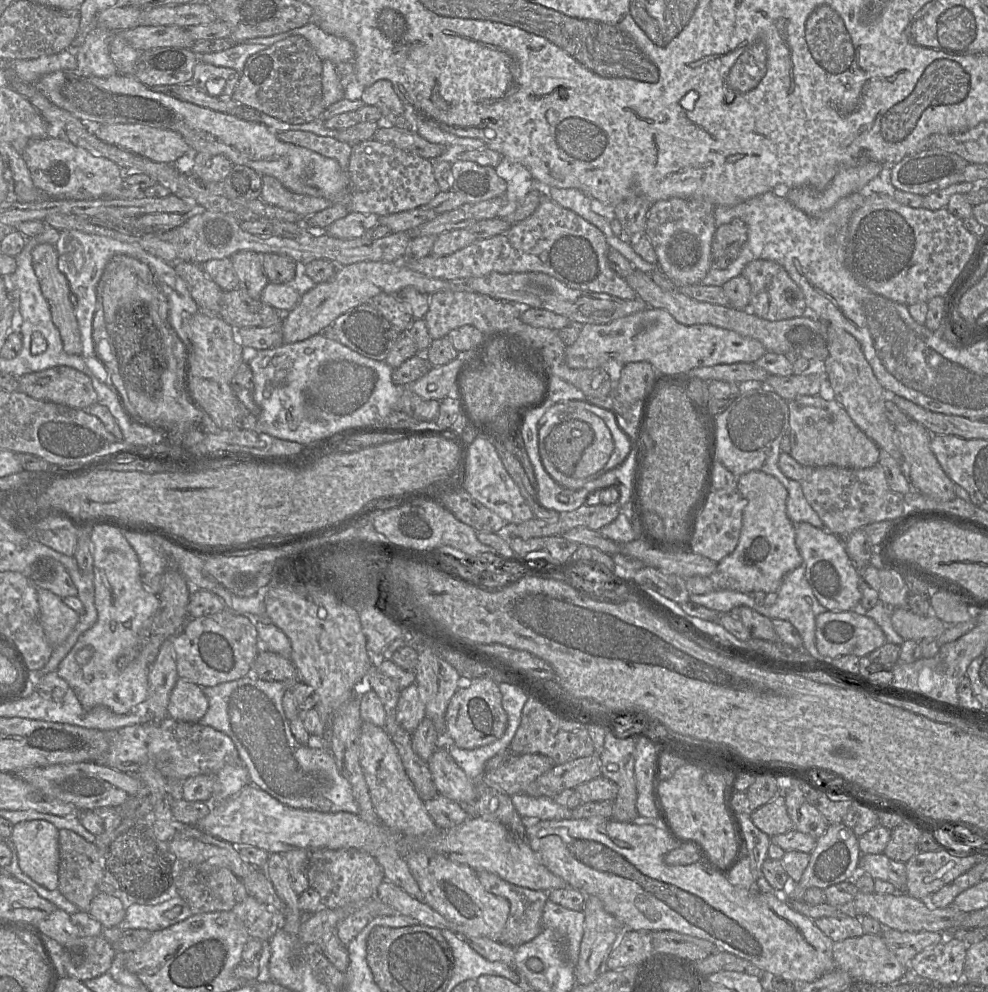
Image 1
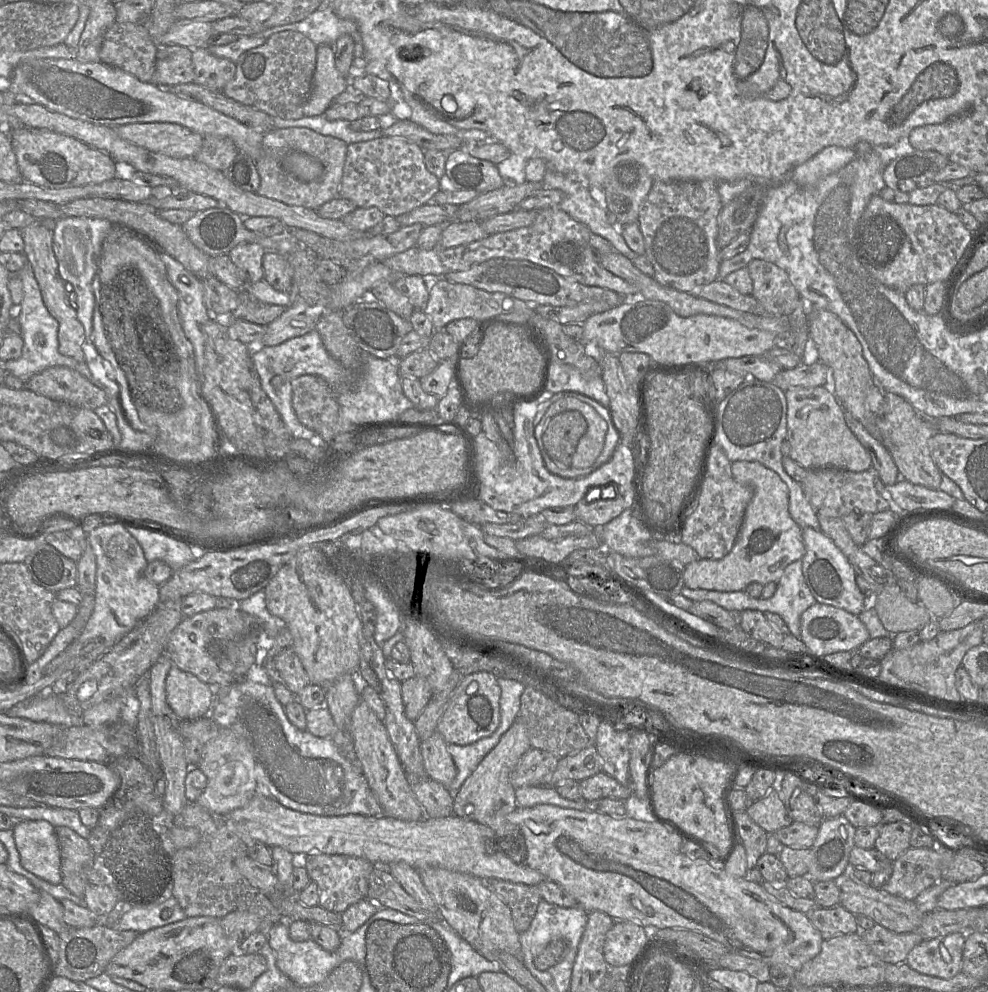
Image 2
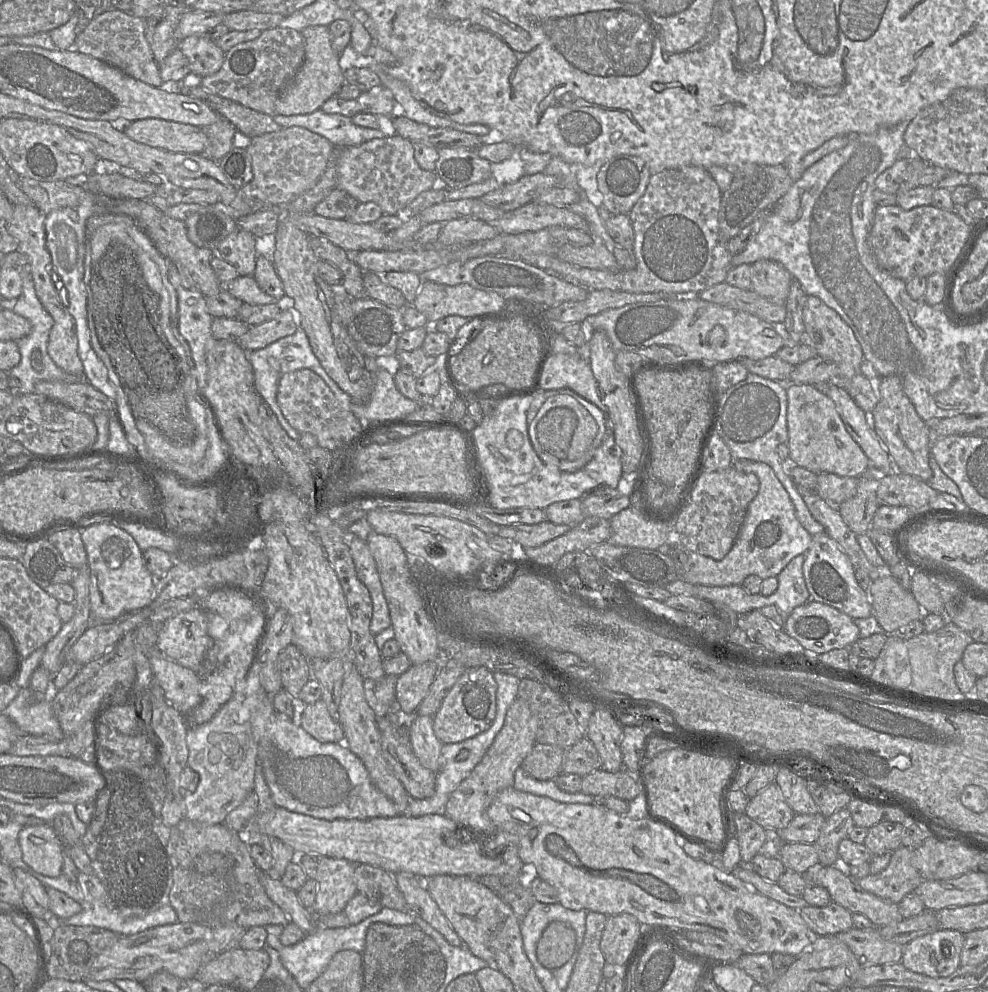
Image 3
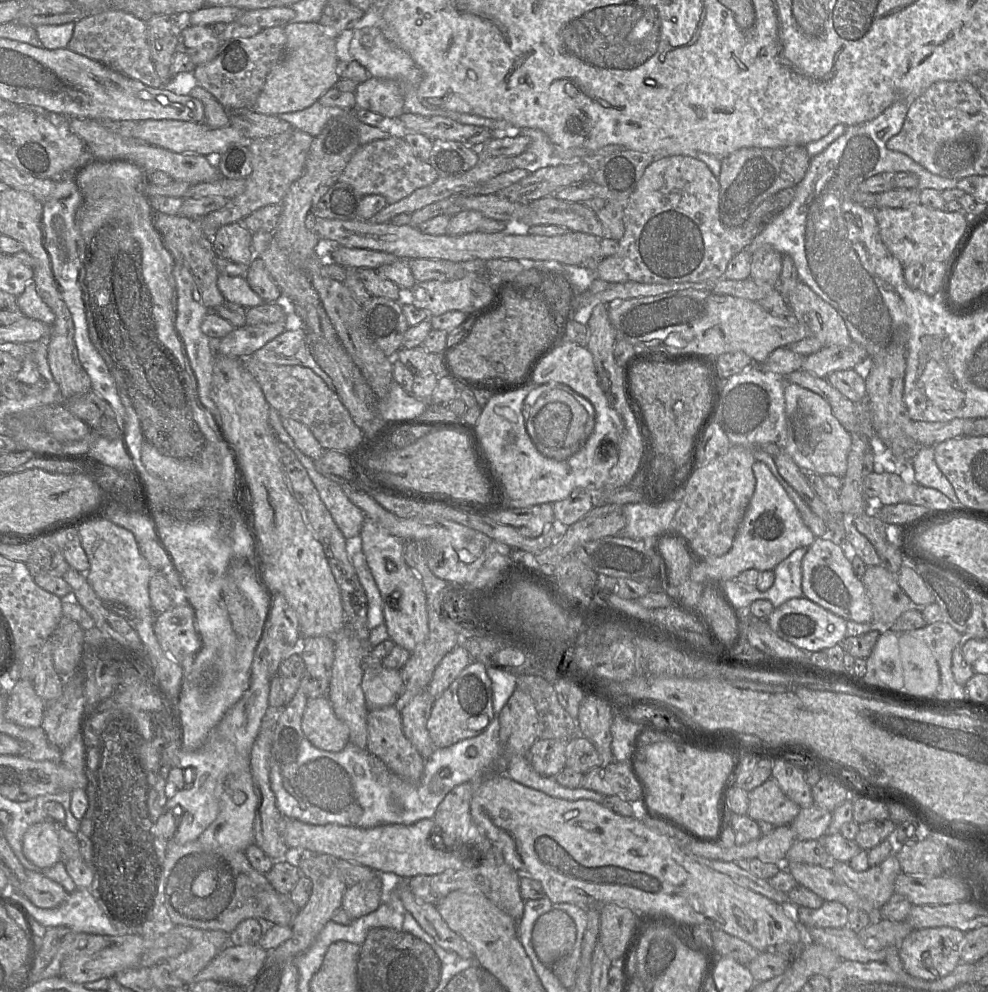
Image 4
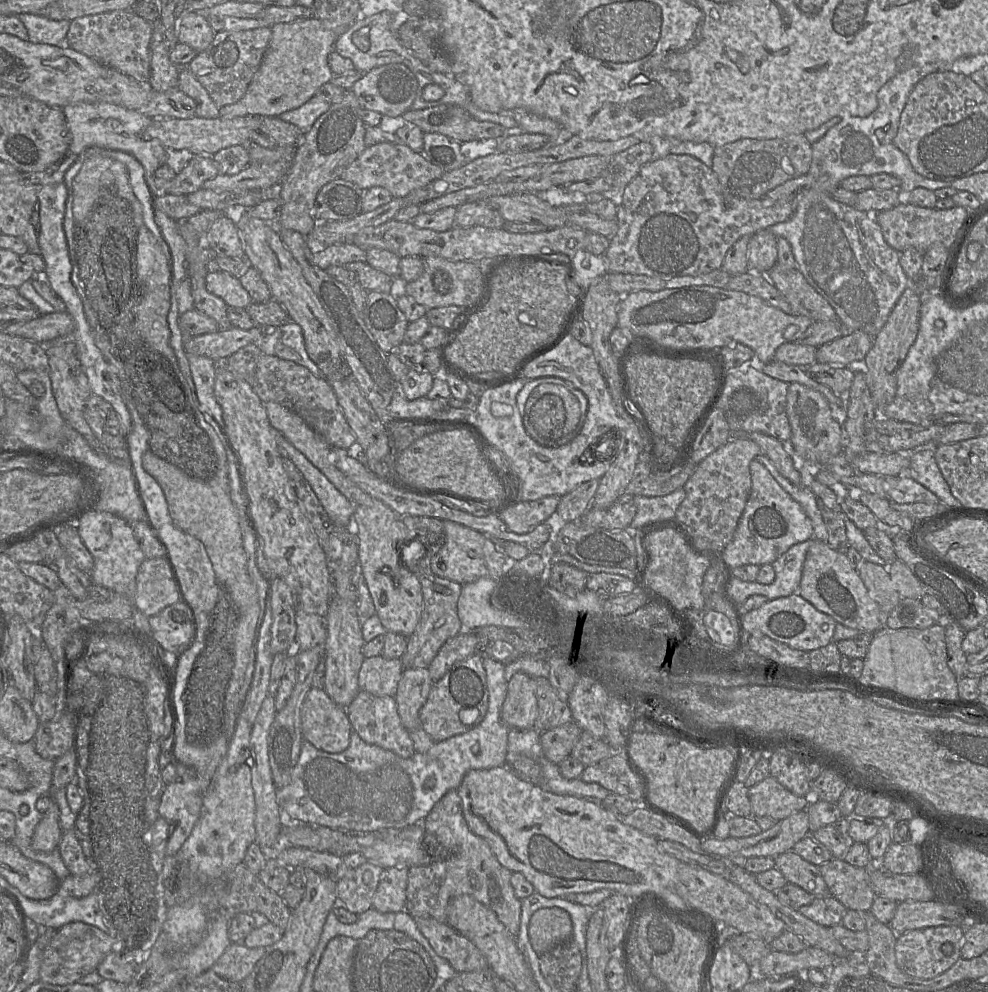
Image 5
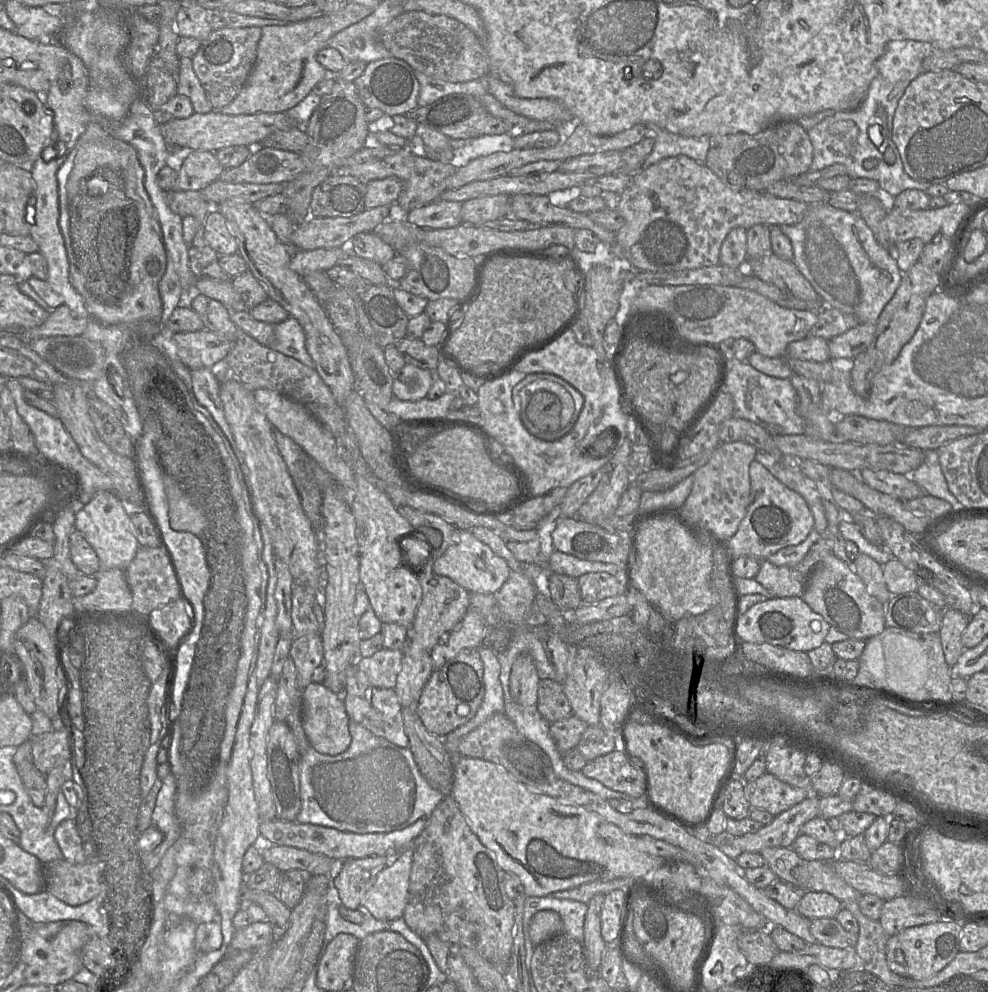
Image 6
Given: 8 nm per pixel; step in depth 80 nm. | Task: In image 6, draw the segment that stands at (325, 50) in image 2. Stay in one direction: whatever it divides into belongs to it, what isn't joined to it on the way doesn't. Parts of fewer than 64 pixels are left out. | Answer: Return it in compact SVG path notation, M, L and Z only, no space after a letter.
M353 2L338 12L323 15L322 17L287 23L282 26L262 27L256 60L244 87L231 103L216 111L232 116L287 112L287 110L300 103L318 82L329 76L328 71L316 59L318 51L327 47L328 40L336 33L361 21L374 10Z

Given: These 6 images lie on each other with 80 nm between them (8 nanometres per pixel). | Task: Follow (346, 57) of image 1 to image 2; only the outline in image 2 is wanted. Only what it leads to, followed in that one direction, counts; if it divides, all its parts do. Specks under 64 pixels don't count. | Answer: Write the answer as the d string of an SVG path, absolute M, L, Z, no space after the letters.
M322 4L302 21L275 26L262 31L262 38L267 40L271 35L285 30L302 33L316 46L333 46L340 36L349 34L353 39L354 57L363 58L364 46L357 24L352 20L340 18L326 4Z

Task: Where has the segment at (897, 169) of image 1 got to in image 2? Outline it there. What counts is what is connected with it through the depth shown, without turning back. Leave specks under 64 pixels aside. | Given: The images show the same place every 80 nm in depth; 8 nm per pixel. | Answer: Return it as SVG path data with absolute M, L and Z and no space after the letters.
M916 150L894 159L883 171L886 187L910 193L935 183L936 175L950 161L935 151Z

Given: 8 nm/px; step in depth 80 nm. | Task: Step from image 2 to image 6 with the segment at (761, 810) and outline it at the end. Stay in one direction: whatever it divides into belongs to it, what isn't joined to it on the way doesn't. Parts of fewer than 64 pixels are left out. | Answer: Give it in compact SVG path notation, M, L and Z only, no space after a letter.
M769 772L745 782L745 797L751 807L765 810L774 816L800 803L811 794L809 787L790 785Z

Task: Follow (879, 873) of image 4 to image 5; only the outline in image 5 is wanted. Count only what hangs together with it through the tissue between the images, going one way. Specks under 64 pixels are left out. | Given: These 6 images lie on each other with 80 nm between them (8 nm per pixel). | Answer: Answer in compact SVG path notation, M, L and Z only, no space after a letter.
M834 857L818 867L830 895L846 909L870 912L876 895L870 886L866 868L854 867L843 858Z

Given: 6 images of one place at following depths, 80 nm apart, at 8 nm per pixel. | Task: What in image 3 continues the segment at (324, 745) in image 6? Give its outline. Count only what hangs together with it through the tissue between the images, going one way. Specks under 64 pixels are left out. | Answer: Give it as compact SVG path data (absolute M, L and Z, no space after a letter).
M322 699L301 706L300 725L321 743L341 743L345 740L341 724L332 718Z

